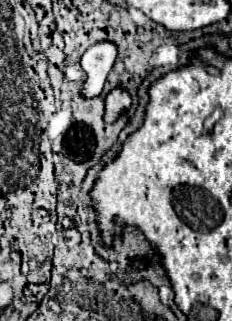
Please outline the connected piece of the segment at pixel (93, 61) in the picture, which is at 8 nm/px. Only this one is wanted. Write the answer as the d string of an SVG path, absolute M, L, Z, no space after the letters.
M94 44L92 48L88 48L84 52L82 68L88 74L88 78L84 82L82 94L86 98L94 98L102 92L106 76L116 62L116 56L118 56L118 46L116 44Z

